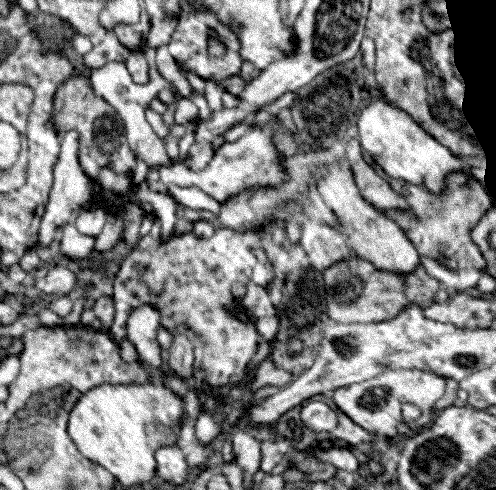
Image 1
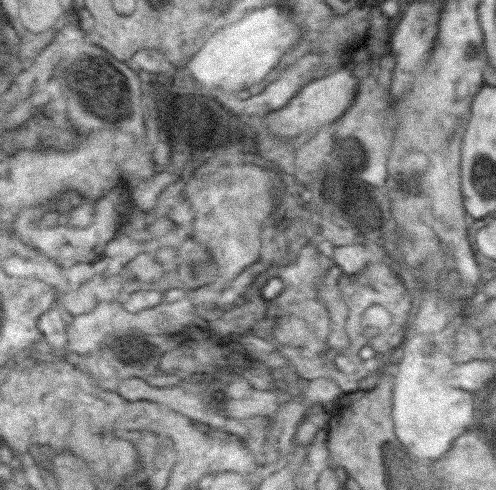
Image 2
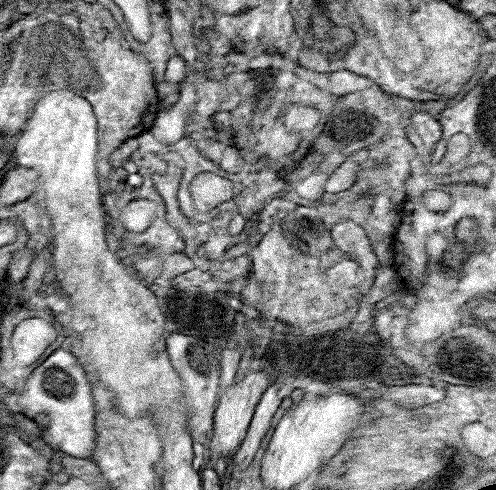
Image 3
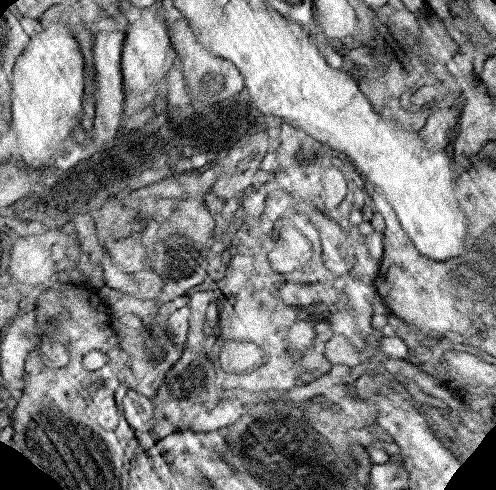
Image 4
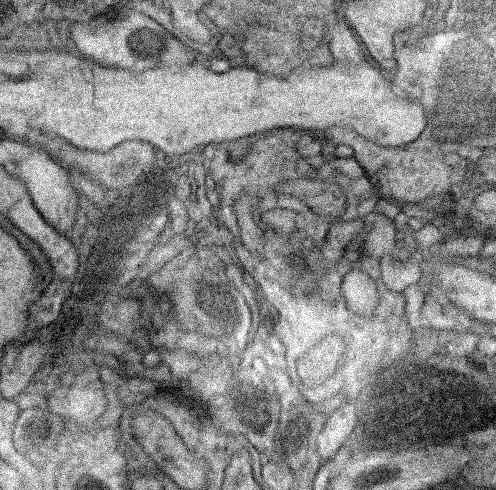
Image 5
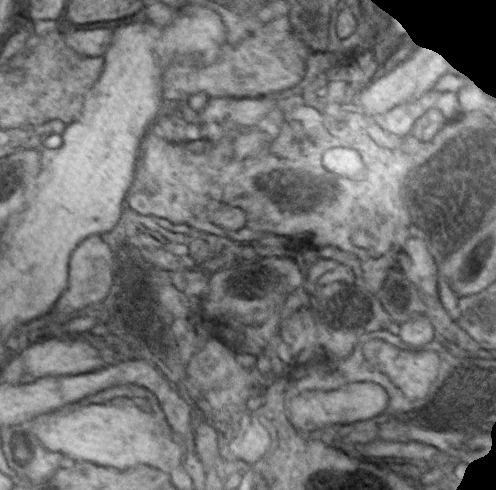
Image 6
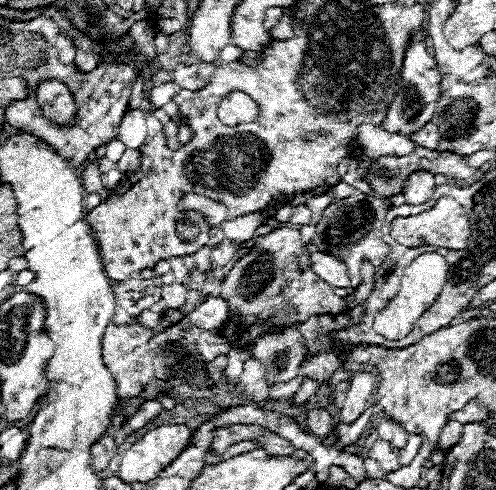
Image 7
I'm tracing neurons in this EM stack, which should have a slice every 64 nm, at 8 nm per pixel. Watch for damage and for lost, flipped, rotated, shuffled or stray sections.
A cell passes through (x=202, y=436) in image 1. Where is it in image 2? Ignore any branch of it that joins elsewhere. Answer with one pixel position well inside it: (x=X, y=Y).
(x=453, y=325)

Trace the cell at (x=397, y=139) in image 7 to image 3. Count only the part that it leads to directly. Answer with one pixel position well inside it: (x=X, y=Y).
(x=342, y=81)

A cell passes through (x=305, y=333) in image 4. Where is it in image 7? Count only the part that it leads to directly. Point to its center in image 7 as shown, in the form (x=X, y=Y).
(x=238, y=107)

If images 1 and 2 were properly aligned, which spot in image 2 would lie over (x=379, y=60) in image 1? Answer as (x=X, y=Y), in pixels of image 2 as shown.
(x=152, y=53)

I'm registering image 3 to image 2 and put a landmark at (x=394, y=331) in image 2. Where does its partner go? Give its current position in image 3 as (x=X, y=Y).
(x=114, y=210)

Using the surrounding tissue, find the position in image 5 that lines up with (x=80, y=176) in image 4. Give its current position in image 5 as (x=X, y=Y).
(x=74, y=312)

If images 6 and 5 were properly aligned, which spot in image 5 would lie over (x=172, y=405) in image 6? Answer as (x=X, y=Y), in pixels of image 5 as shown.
(x=49, y=302)

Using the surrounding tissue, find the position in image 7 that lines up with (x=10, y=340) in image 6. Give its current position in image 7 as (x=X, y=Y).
(x=104, y=459)

